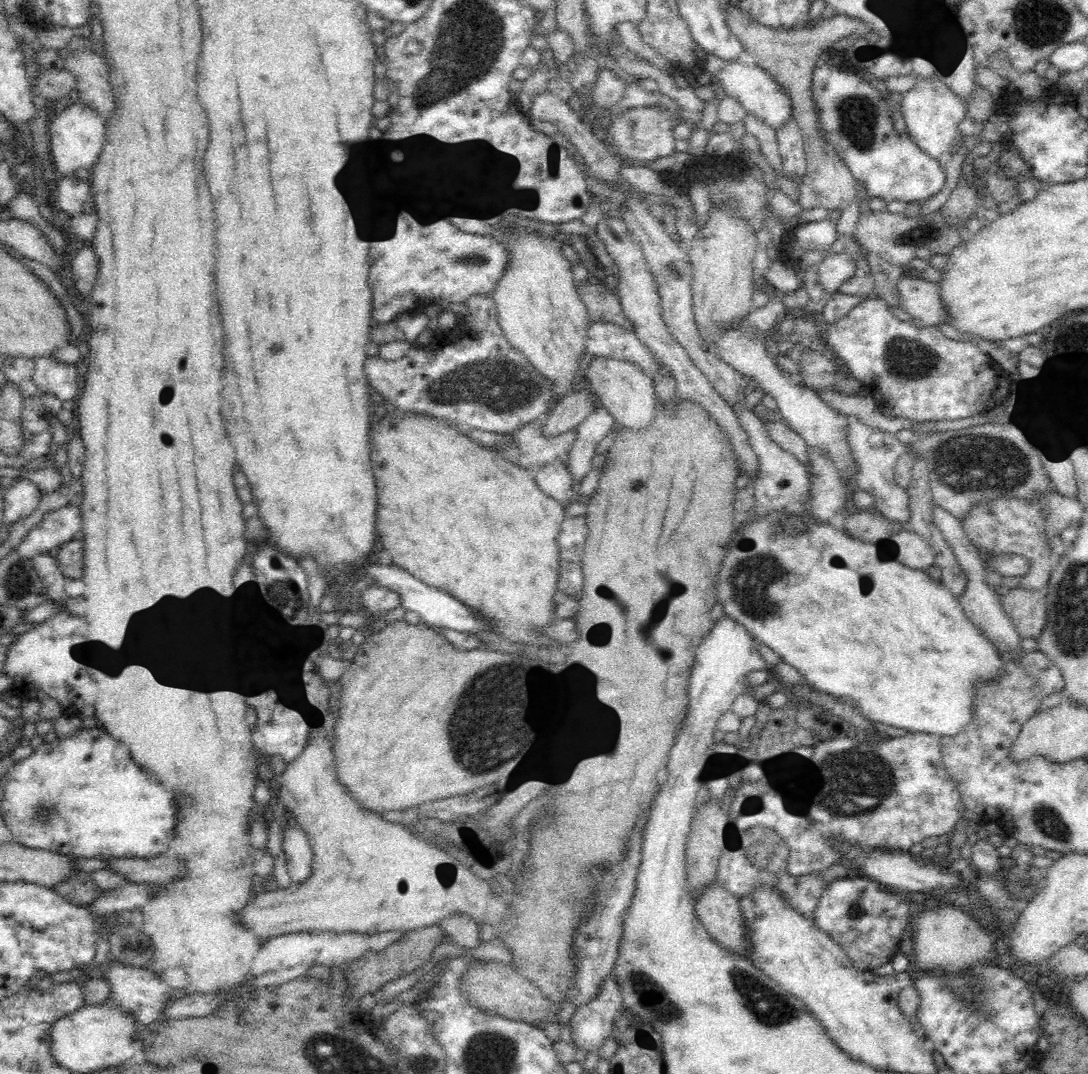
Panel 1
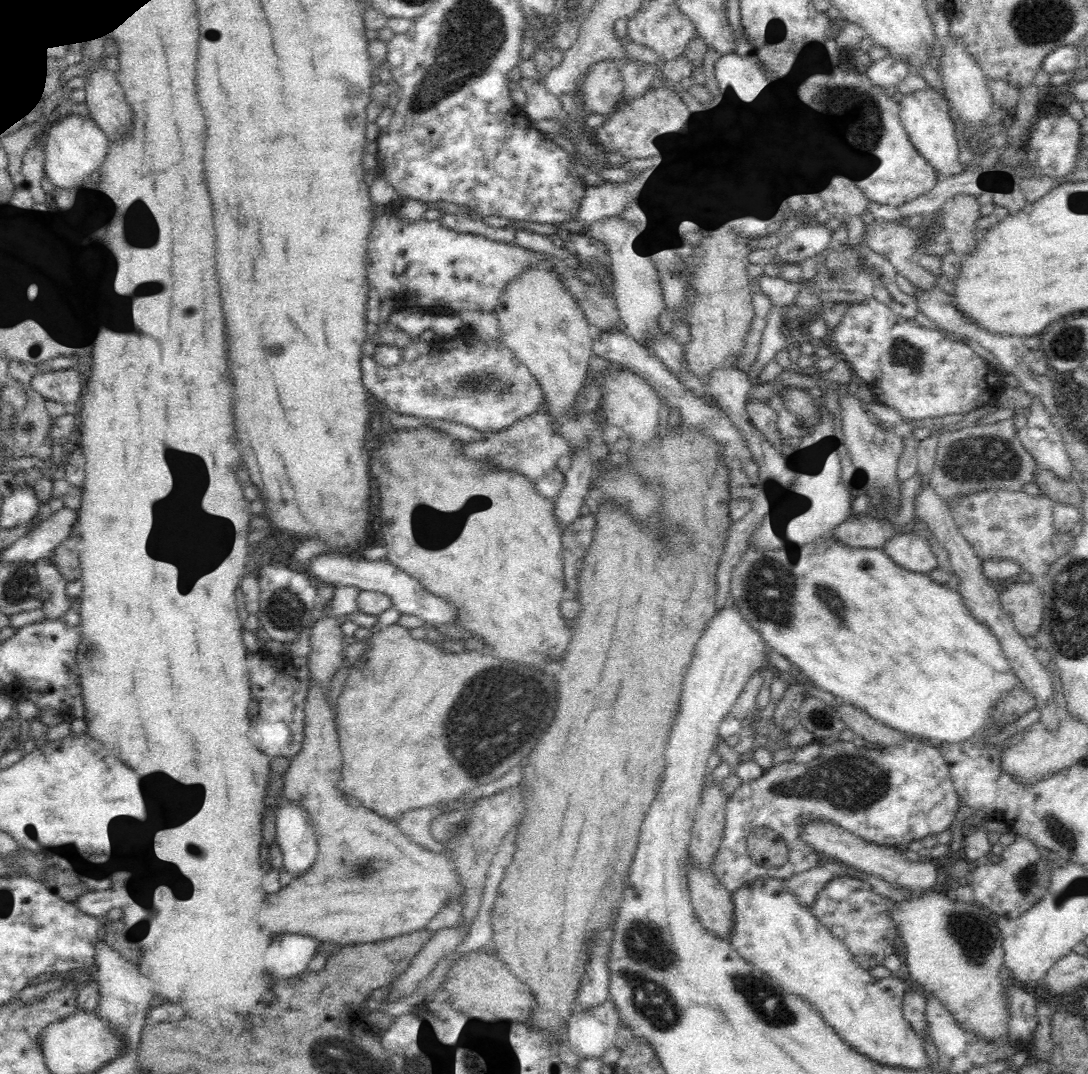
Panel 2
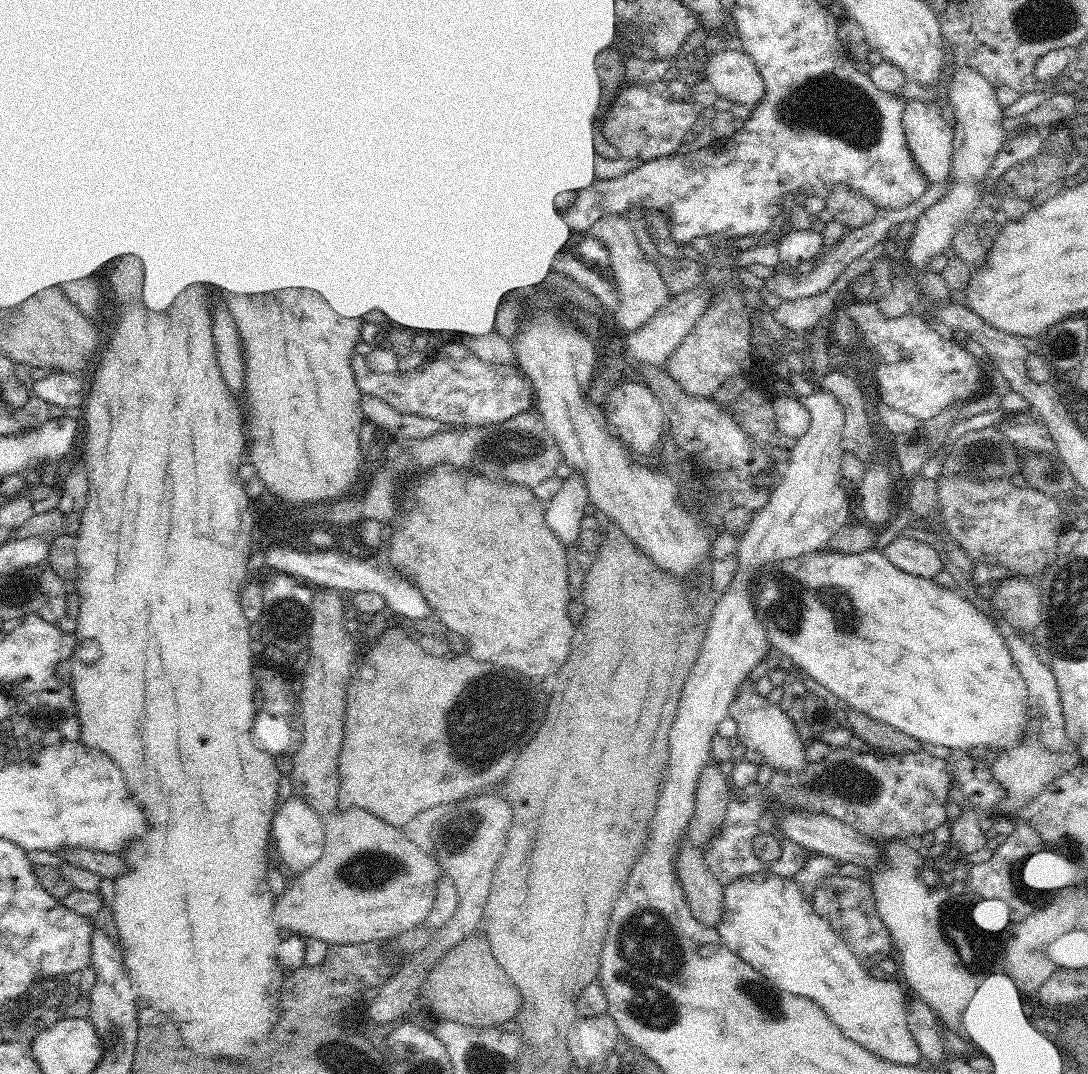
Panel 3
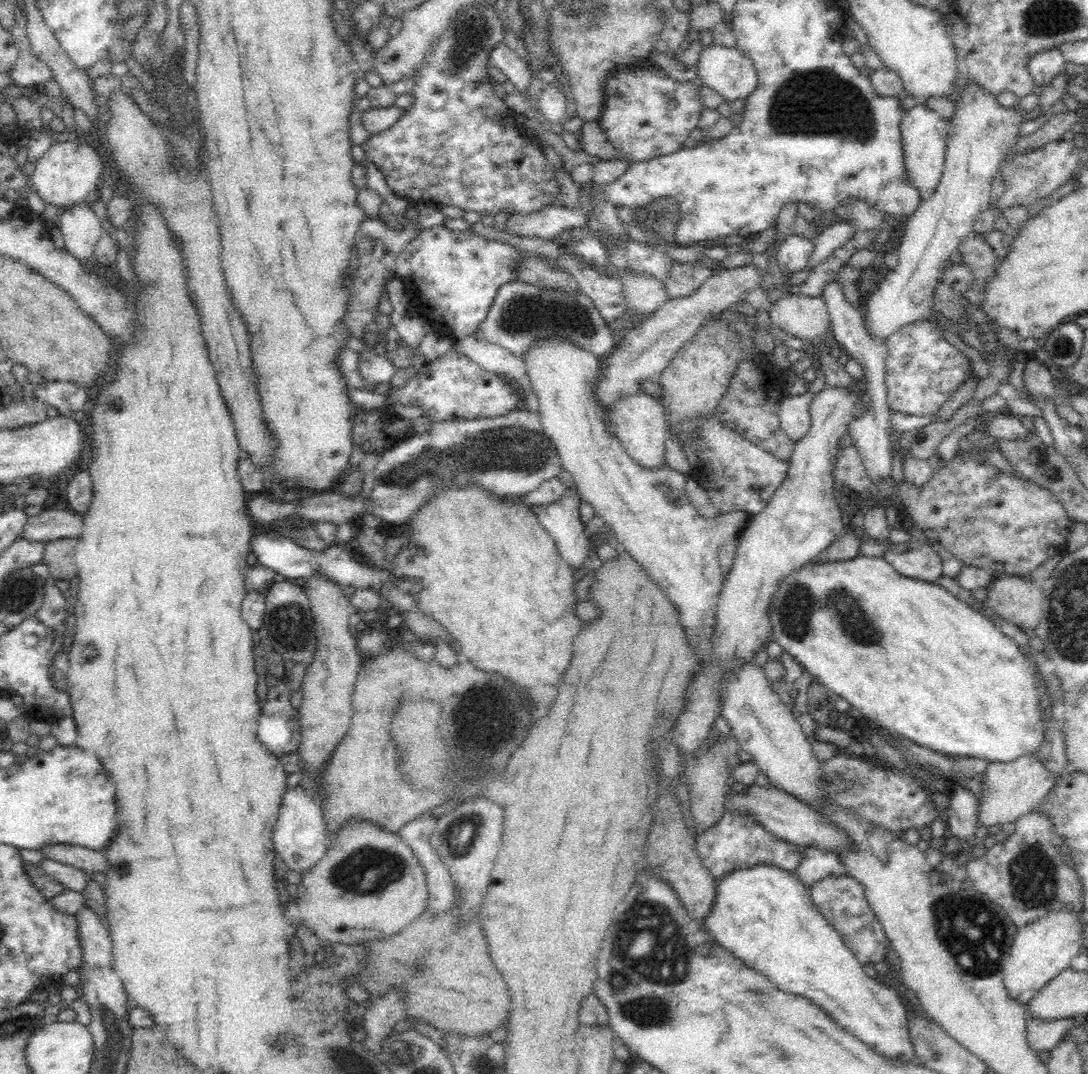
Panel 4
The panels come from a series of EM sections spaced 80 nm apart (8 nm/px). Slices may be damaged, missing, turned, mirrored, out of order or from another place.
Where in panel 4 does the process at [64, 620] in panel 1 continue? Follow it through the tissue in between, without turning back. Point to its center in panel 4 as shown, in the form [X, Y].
[18, 661]

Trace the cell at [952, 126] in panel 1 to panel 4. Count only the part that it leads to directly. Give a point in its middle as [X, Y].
[924, 134]

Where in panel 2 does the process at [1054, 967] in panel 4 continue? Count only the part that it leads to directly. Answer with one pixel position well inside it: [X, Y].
[1078, 905]

